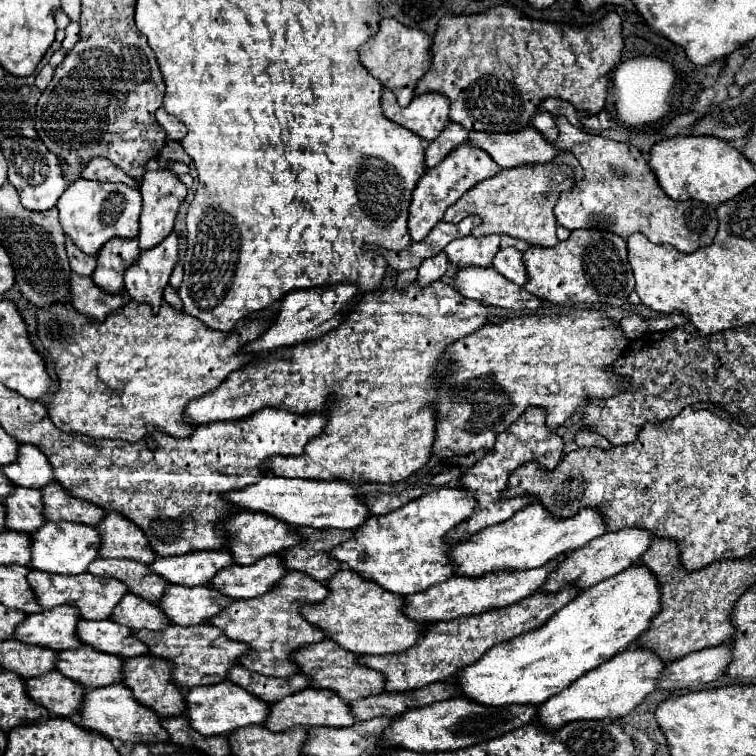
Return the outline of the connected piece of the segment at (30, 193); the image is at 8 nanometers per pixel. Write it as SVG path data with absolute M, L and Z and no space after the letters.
M27 137L3 139L1 149L3 149L7 165L9 165L9 183L15 185L15 189L19 191L23 207L27 207L31 211L45 211L45 209L55 207L57 199L61 197L61 193L67 187L67 181L63 177L63 165L59 161L59 157L55 157L55 153L51 153L43 145L43 141L35 141L35 139L27 139Z

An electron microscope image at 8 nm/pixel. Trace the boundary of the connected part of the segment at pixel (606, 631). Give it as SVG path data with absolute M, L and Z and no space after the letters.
M643 563L613 575L585 591L575 601L569 601L547 625L515 637L515 641L495 645L481 661L469 665L457 675L461 691L467 699L489 707L509 703L541 705L549 697L567 689L575 679L617 653L635 647L635 641L649 629L651 621L661 611L661 587L657 577Z

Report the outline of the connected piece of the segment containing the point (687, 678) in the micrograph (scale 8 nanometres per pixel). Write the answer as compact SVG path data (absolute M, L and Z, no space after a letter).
M729 643L689 653L687 657L675 659L667 665L659 681L659 689L695 689L701 683L709 683L723 677L731 661L733 647Z

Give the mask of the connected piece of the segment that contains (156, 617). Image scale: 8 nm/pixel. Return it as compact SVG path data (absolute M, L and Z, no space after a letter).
M127 593L127 597L123 597L123 601L119 601L119 605L115 607L113 613L113 621L139 631L139 629L165 629L167 625L171 625L169 617L165 617L163 609L157 603L151 603L135 593Z

